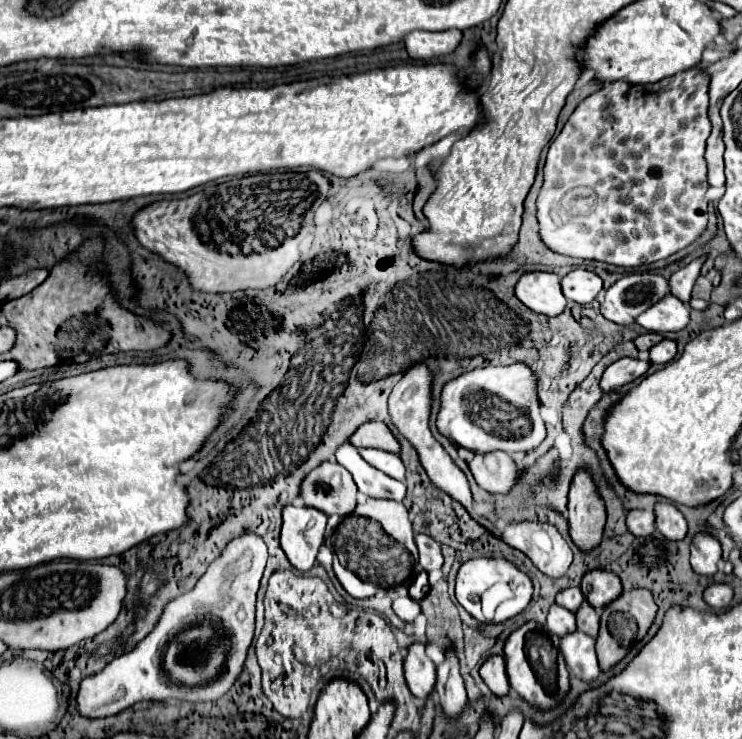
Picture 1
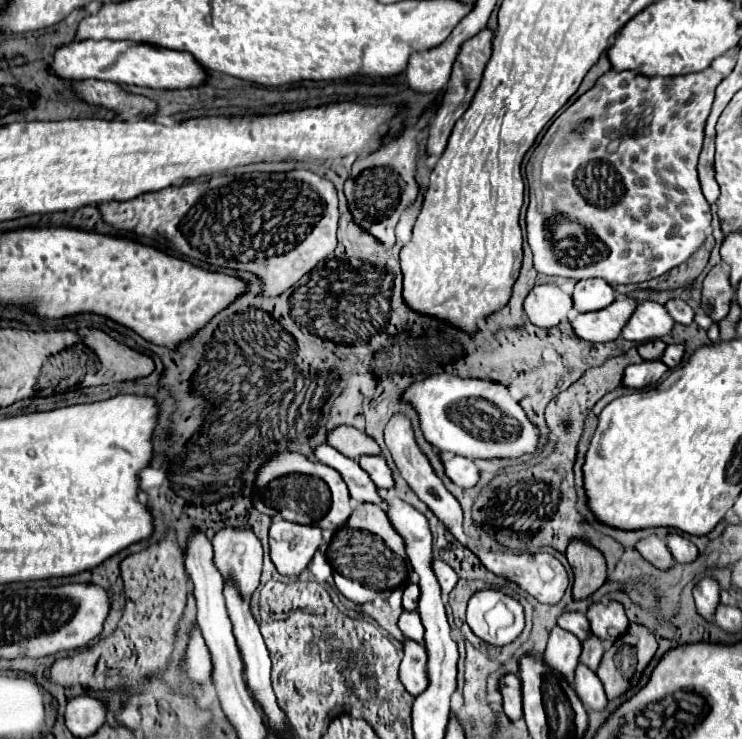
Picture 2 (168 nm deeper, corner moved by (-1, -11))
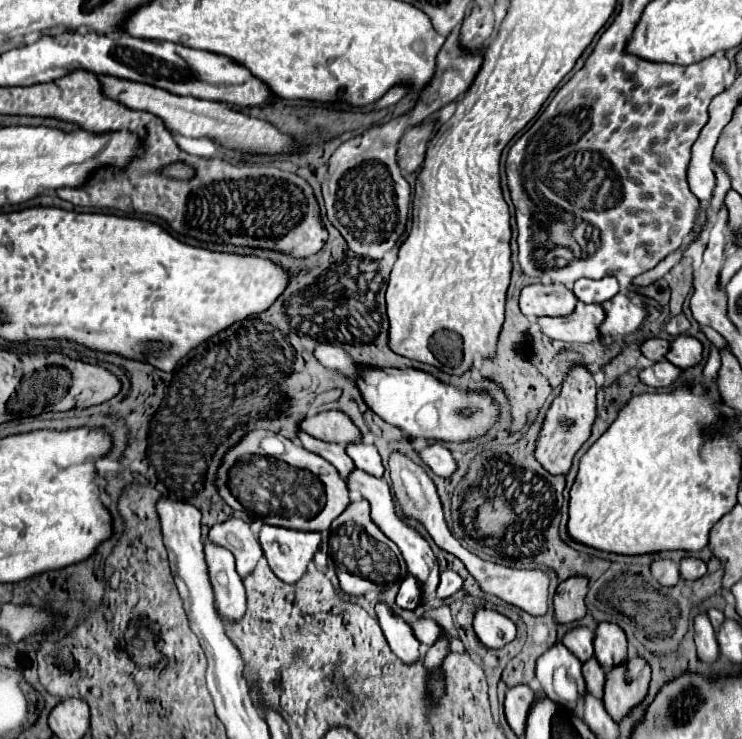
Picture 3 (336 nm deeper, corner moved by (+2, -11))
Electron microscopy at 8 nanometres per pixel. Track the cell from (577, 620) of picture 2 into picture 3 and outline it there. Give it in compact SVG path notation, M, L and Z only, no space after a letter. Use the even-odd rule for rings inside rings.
M576 627L564 635L562 643L564 643L564 647L568 647L568 651L572 651L584 663L584 661L592 659L592 655L594 655L592 639L594 639L594 635L586 627Z

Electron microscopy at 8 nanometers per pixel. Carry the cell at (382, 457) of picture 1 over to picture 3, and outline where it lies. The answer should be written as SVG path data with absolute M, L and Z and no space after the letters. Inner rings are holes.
M358 441L358 443L350 443L346 447L346 451L348 451L348 455L352 457L352 461L354 461L354 465L358 469L362 469L362 471L366 471L370 475L382 477L384 467L382 467L382 459L380 459L380 455L378 455L374 445Z

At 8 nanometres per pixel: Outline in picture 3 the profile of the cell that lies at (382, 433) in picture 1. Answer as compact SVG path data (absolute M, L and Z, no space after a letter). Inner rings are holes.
M322 411L314 417L304 417L300 429L322 441L334 441L340 445L354 443L360 437L358 427L342 411Z

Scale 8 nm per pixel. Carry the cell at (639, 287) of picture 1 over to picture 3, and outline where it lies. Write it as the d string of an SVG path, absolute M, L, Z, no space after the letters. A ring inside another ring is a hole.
M578 303L570 315L538 317L538 325L540 331L550 339L568 343L592 343L600 339L600 319L604 319L604 309L600 305Z

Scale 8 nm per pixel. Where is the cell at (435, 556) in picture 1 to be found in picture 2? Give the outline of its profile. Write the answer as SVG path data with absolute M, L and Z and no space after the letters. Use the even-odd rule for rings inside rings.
M433 559L431 567L433 567L433 573L435 573L435 577L437 577L439 585L441 585L443 595L447 595L447 593L455 587L455 583L457 583L457 579L459 579L457 573L455 573L447 563L443 563L441 559Z

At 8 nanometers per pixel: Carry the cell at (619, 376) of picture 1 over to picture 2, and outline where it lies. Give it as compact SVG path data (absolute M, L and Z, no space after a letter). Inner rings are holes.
M643 361L639 365L629 365L625 369L621 385L633 387L633 389L649 387L649 385L655 385L665 373L667 373L667 367L661 361Z

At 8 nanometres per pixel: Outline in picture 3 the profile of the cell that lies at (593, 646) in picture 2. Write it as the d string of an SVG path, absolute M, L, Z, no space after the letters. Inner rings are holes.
M590 659L588 663L582 665L582 673L586 679L586 689L590 695L594 695L596 699L602 699L602 689L604 689L604 681L606 681L606 671L596 663L596 659Z

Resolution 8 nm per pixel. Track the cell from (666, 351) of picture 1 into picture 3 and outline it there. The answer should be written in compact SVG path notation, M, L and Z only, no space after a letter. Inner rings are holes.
M680 335L672 341L666 359L680 369L694 367L702 361L702 343L692 335Z

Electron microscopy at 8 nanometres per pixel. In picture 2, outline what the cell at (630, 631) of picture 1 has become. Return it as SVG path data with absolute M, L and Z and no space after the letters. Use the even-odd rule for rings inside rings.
M629 623L627 631L615 643L611 643L611 647L605 651L605 655L597 667L597 677L601 679L607 697L615 699L621 693L625 693L631 685L635 685L639 681L643 669L647 667L647 663L653 659L655 651L657 651L657 639L655 639L653 631L641 623Z

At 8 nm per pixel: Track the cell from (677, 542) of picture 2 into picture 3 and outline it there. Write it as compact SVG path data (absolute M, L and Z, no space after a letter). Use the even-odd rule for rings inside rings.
M684 559L680 563L680 575L686 581L694 581L700 579L702 575L706 575L706 563L700 559Z

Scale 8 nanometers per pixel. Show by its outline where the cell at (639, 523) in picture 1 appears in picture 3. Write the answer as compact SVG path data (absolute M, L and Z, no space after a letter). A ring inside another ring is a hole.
M656 559L652 563L652 577L662 585L662 587L674 587L680 581L678 565L668 559Z

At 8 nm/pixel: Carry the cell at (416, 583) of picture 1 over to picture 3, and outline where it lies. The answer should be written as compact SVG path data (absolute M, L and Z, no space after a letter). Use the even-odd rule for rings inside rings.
M408 575L402 585L400 585L400 591L398 591L398 597L396 597L396 603L402 607L402 609L416 609L422 599L420 599L420 581L412 575Z

